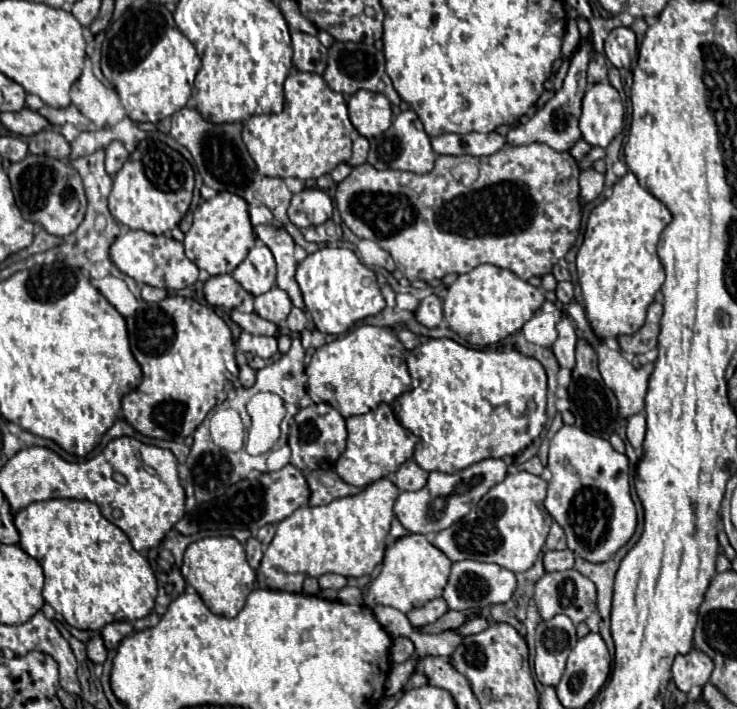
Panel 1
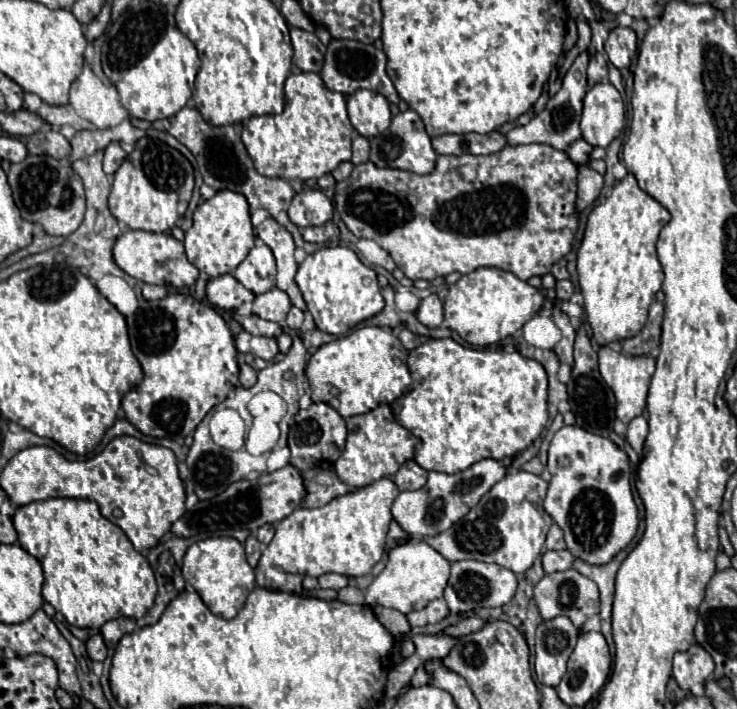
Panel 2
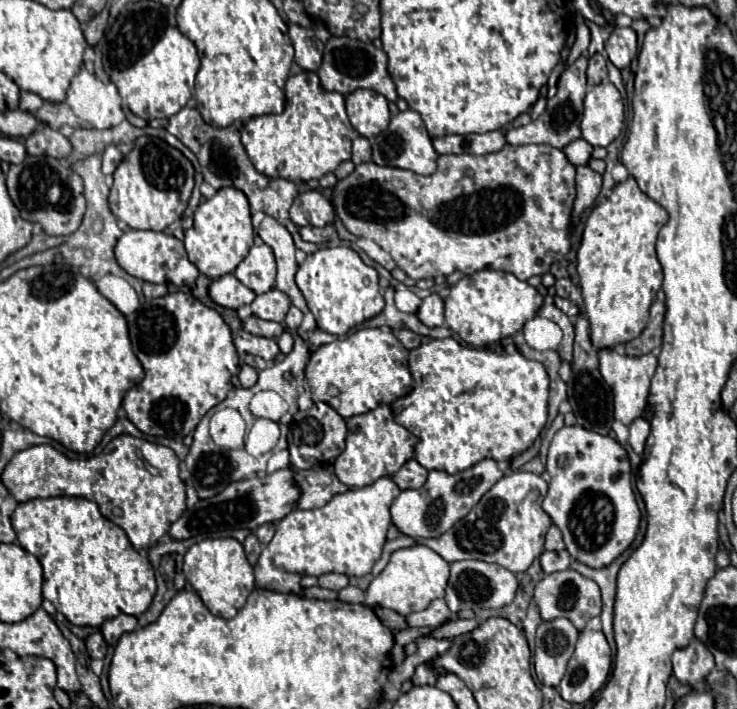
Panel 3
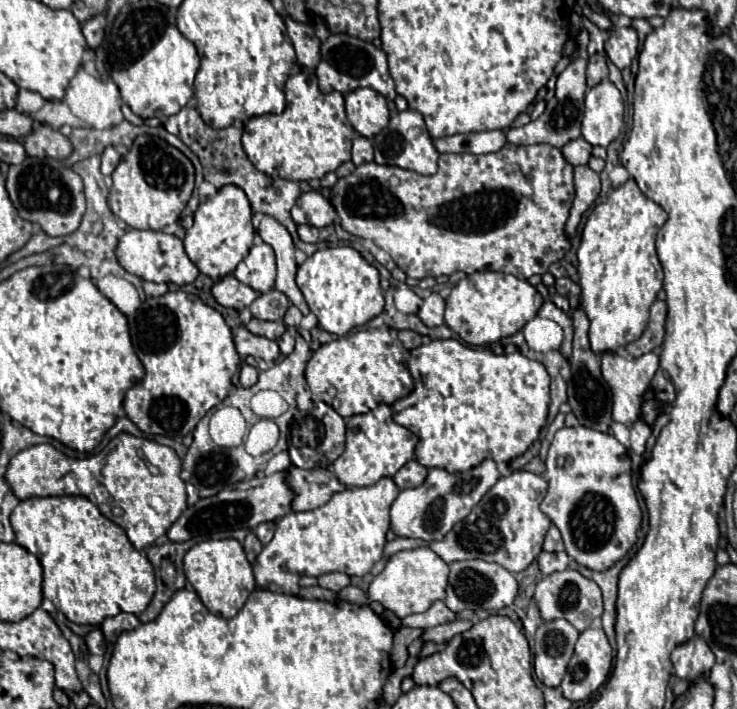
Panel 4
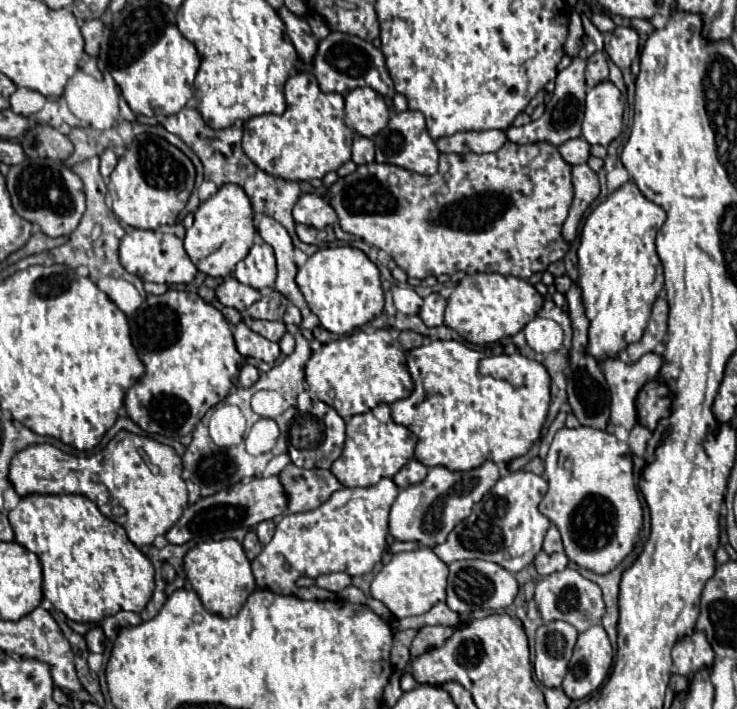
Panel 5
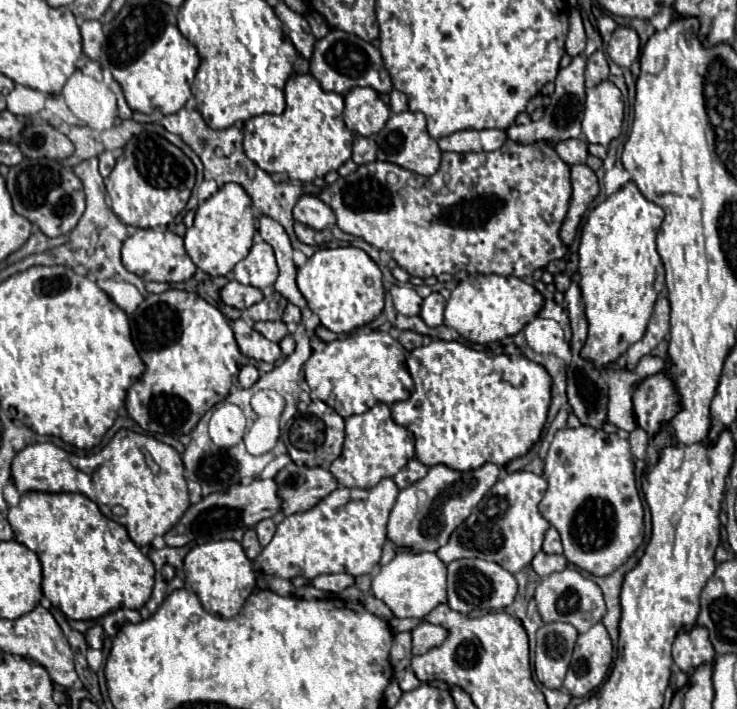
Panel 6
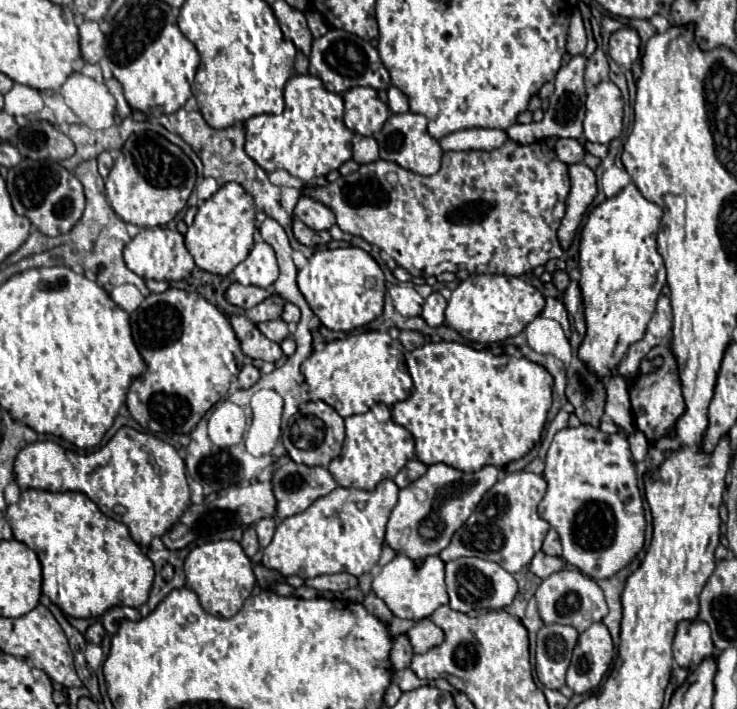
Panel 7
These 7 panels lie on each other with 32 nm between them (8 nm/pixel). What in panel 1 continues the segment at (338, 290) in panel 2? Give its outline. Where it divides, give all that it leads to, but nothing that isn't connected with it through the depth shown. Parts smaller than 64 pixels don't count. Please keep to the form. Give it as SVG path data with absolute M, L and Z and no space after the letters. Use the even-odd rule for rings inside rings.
M322 246L318 252L308 254L306 260L298 264L296 280L302 290L306 312L312 316L314 326L324 334L346 334L356 322L380 314L386 304L374 272L348 248Z

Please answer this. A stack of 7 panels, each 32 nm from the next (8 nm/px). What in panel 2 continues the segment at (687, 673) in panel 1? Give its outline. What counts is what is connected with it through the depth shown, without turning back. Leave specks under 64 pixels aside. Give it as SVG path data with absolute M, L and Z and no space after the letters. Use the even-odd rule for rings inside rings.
M692 644L688 652L674 656L674 680L682 690L690 690L692 684L704 684L714 672L712 656L698 644Z

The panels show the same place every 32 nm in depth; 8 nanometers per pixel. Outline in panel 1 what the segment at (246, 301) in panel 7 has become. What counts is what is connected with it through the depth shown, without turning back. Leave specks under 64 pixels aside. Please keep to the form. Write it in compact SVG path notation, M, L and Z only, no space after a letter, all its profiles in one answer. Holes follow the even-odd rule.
M220 274L220 276L210 276L204 284L204 298L210 306L218 306L224 310L232 310L242 304L244 298L250 294L230 276L230 274Z

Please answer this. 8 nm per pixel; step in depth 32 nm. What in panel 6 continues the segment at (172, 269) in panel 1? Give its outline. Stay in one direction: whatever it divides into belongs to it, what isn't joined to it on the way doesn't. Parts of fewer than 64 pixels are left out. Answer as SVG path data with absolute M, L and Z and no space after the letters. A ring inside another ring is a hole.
M138 229L122 244L122 264L146 282L186 282L194 276L196 266L184 250L184 242L174 232Z

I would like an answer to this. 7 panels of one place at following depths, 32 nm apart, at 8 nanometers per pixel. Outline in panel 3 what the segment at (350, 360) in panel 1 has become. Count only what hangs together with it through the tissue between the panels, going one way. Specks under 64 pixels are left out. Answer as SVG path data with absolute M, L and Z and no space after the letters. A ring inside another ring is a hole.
M360 328L346 338L324 344L310 356L306 366L312 400L330 404L342 418L370 412L382 402L392 404L412 388L406 354L400 340L392 332L380 328Z

